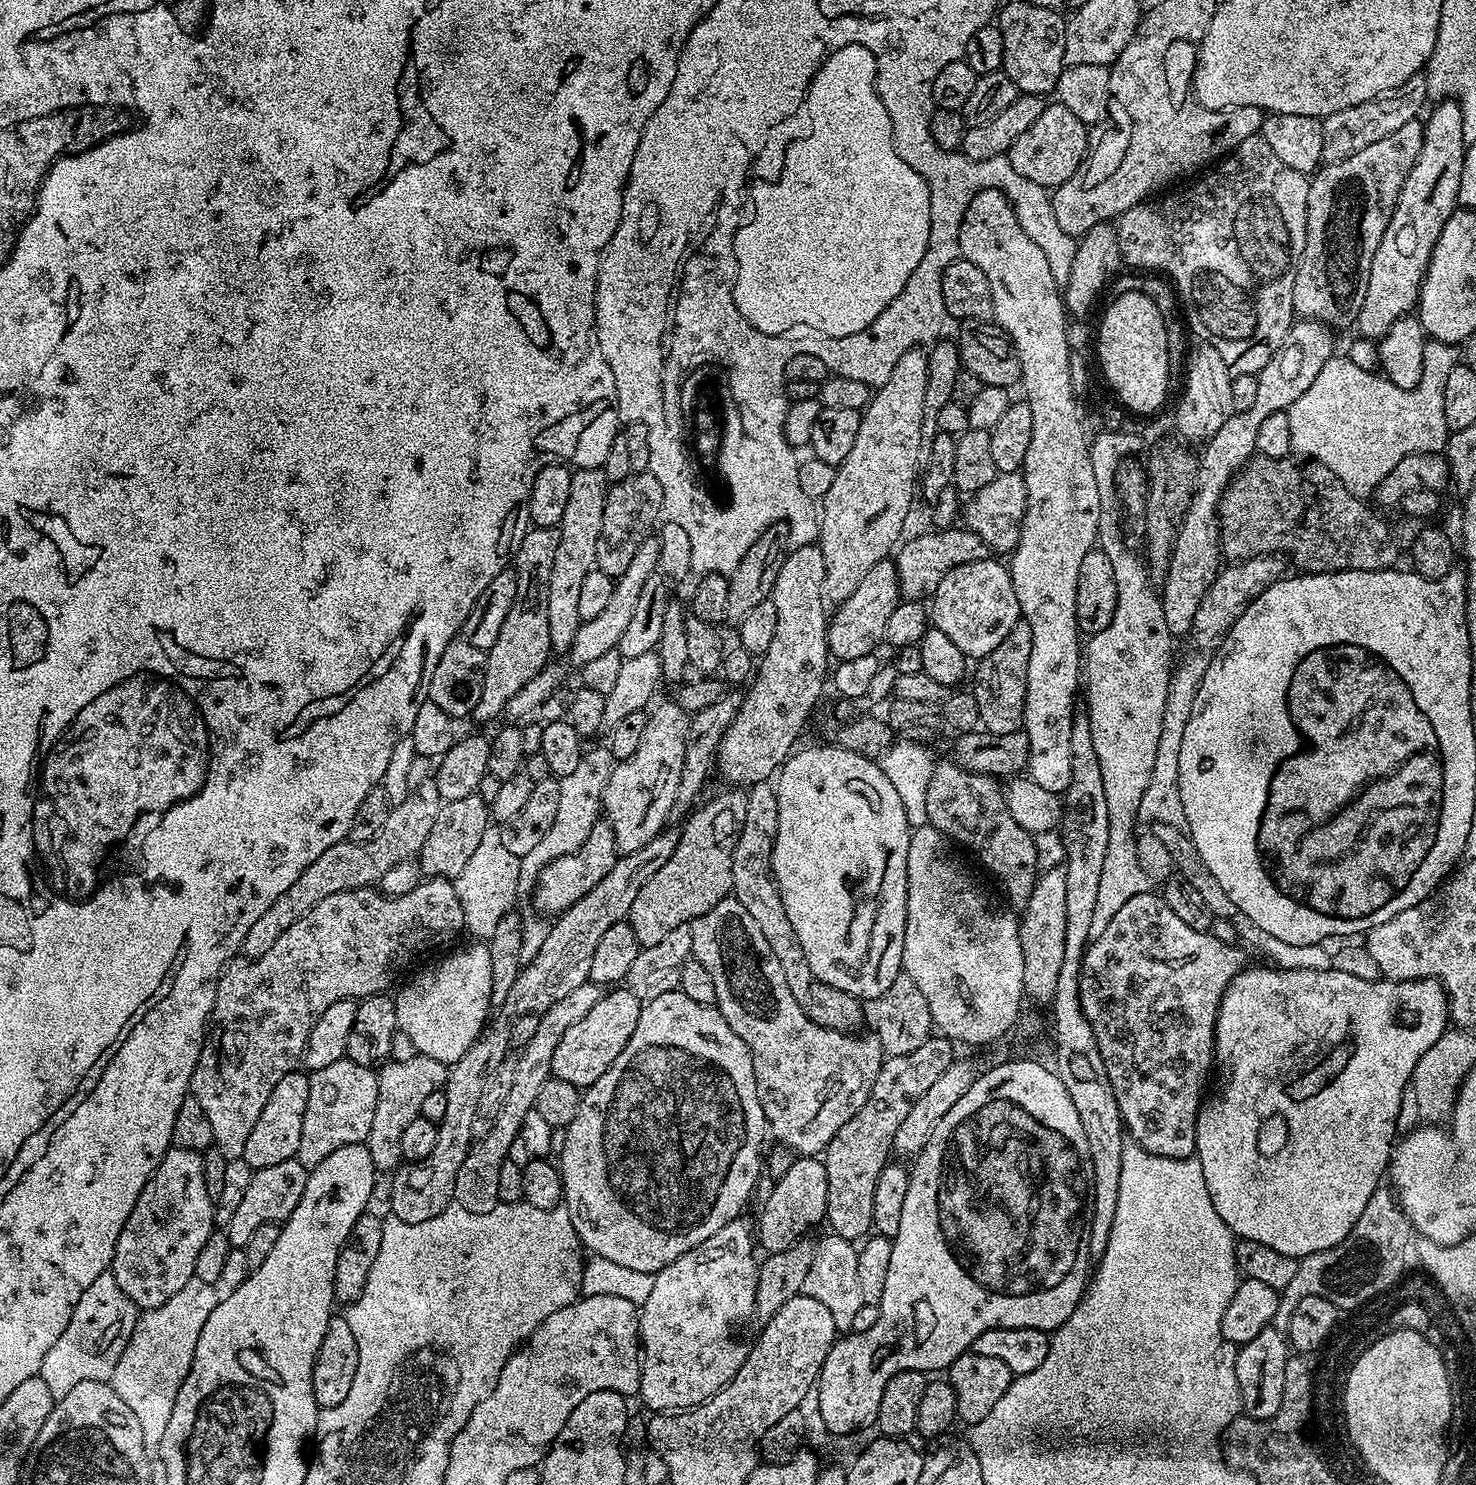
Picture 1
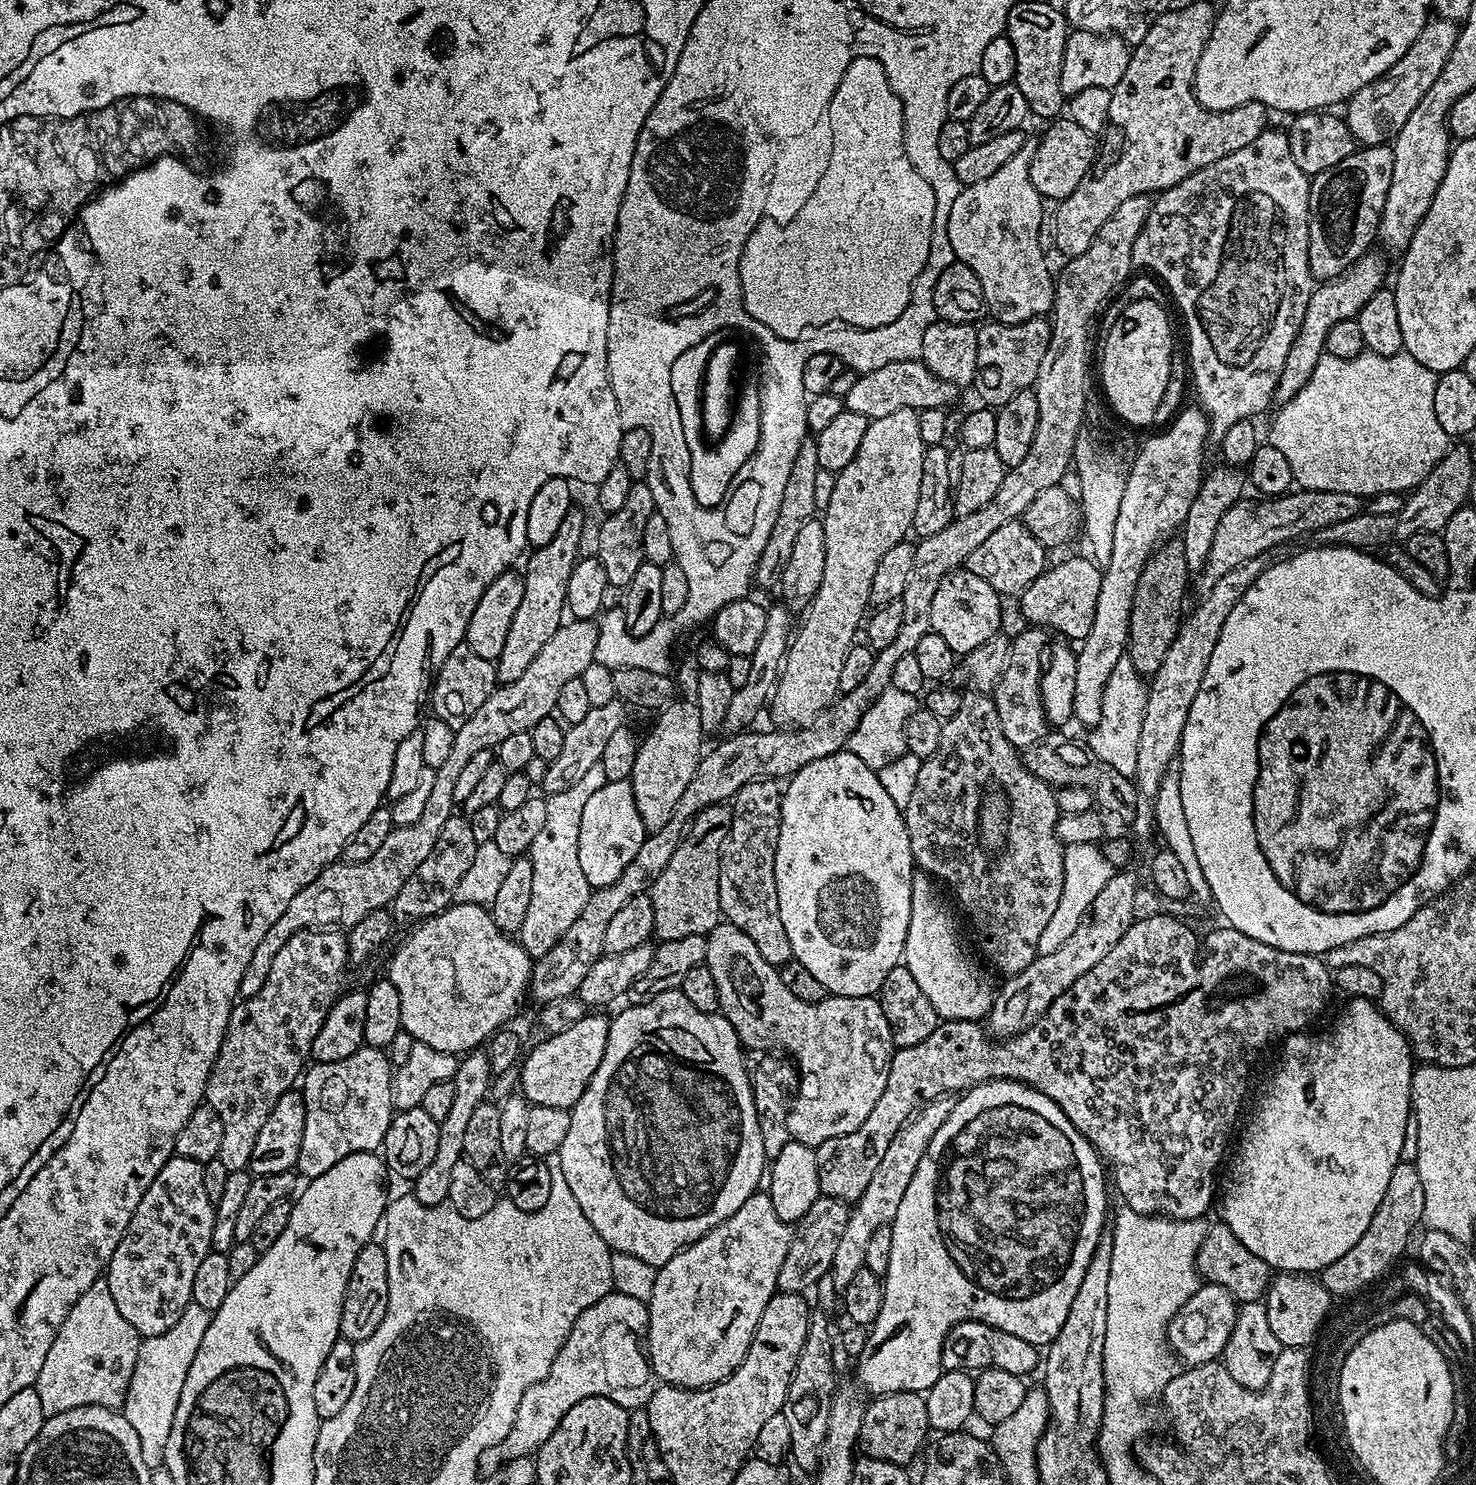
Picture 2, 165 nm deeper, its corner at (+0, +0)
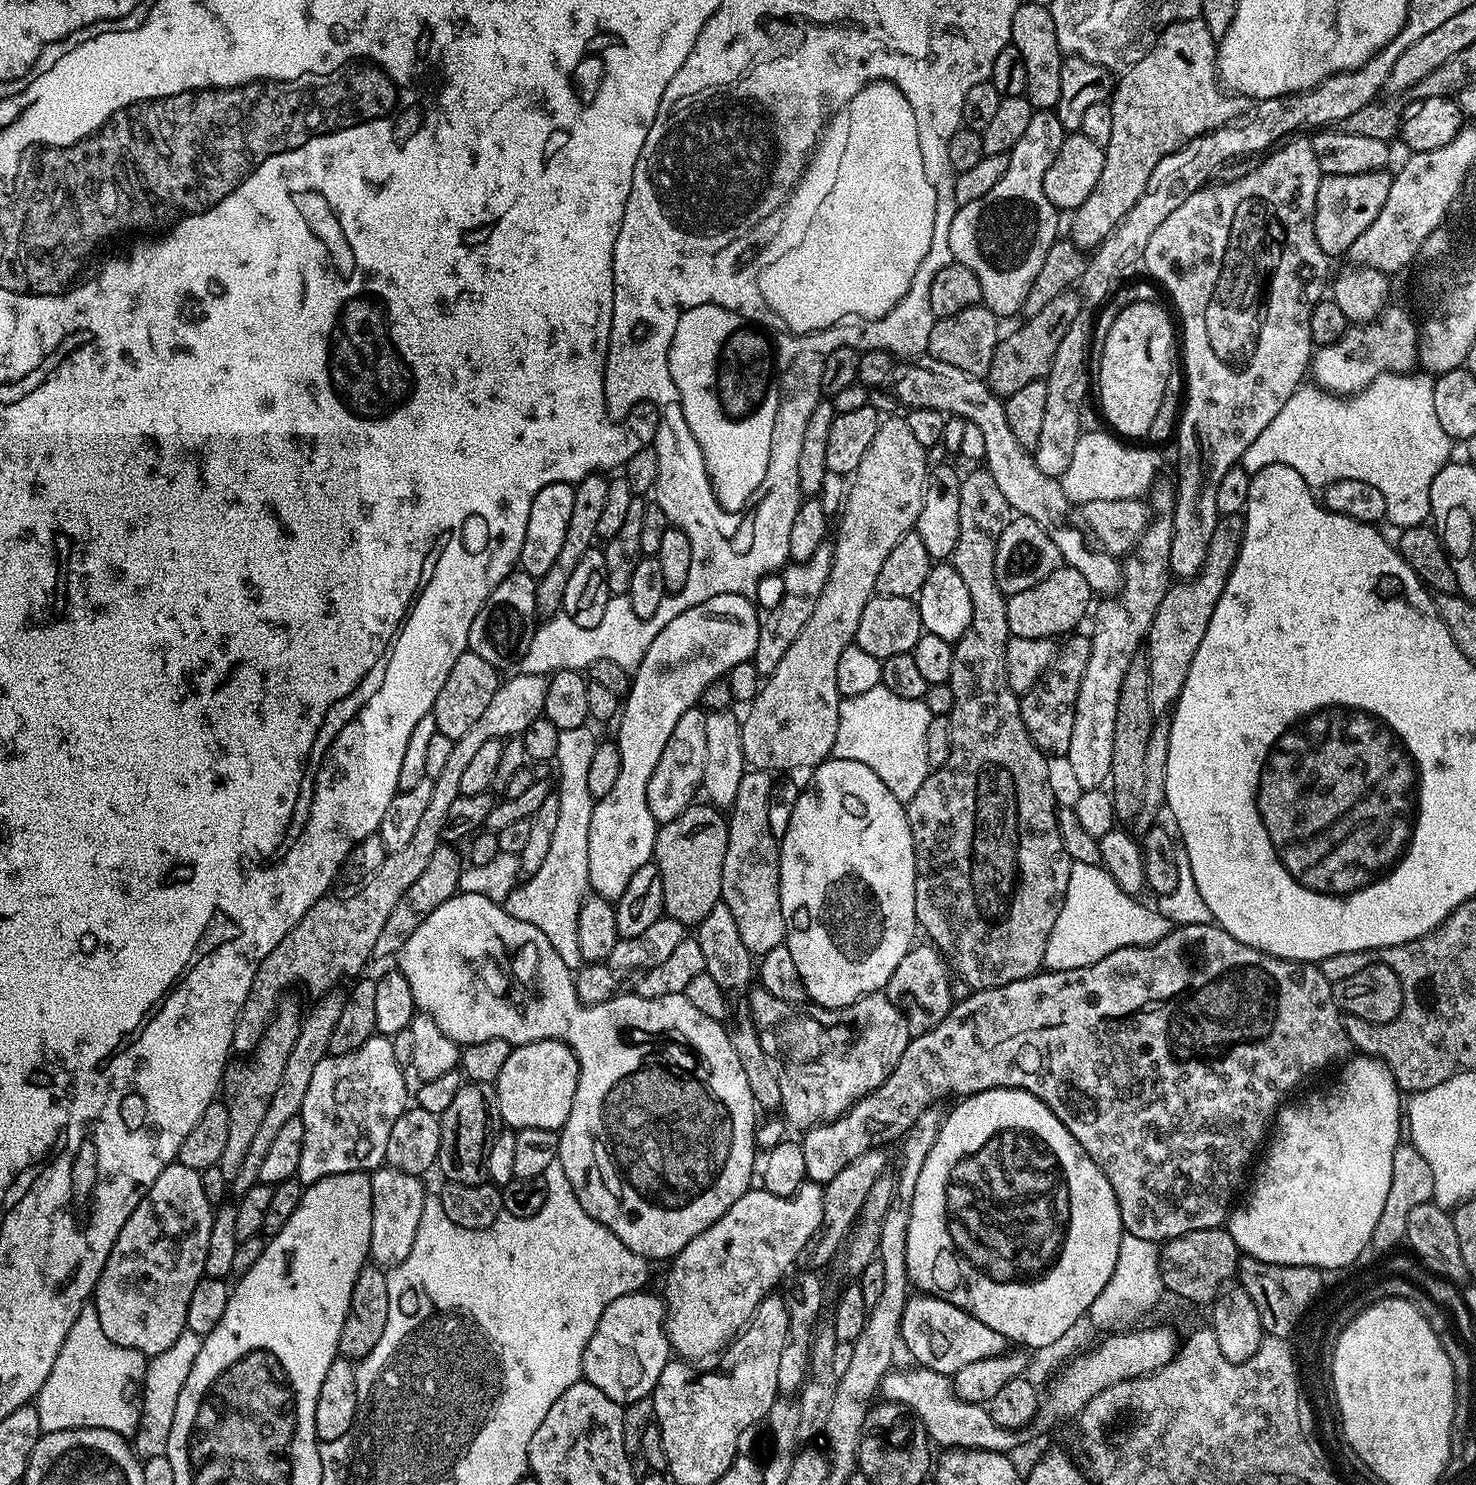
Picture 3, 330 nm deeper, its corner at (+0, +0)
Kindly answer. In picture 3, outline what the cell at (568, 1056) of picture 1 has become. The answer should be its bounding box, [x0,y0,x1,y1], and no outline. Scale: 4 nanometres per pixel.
[494,1040,580,1132]

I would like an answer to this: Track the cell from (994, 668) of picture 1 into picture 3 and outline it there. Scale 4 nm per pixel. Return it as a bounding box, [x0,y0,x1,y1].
[1020,635,1092,757]

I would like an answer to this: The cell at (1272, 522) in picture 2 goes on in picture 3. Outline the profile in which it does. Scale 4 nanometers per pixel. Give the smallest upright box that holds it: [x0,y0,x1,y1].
[1144,516,1243,713]

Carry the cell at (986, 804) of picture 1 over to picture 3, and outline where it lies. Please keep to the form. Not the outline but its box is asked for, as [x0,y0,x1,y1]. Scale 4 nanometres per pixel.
[907,470,1073,989]

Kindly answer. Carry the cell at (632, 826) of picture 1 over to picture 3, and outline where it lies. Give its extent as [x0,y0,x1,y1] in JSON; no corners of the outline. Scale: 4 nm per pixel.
[646,706,706,825]

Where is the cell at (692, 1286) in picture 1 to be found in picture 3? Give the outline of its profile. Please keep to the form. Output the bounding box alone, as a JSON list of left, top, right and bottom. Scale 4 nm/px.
[662,1182,824,1362]

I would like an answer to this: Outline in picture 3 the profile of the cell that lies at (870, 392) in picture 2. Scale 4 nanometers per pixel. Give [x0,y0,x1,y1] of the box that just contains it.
[894,362,1122,593]

